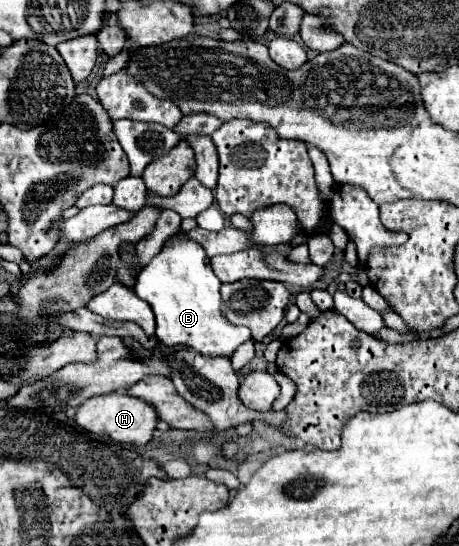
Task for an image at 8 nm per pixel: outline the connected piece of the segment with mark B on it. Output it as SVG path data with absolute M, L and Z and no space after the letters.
M172 235L162 251L140 271L134 285L138 297L146 299L156 315L156 337L166 345L188 345L202 355L230 357L238 345L252 339L248 327L232 327L220 315L220 279L214 275L208 255L200 243Z

